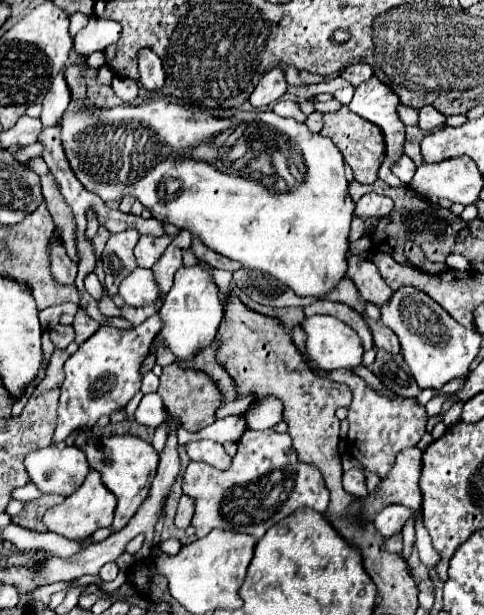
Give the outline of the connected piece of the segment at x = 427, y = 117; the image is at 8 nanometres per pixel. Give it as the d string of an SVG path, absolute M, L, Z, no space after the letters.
M423 106L419 110L419 128L421 130L435 130L435 128L441 128L445 122L445 116L437 110L433 110L433 106Z

